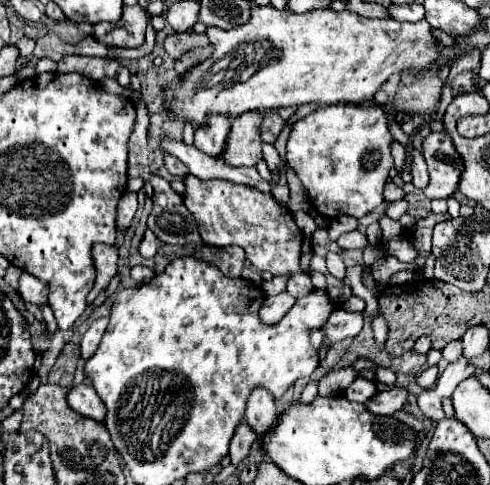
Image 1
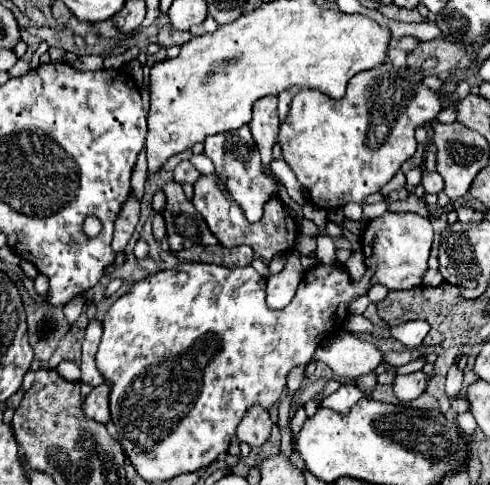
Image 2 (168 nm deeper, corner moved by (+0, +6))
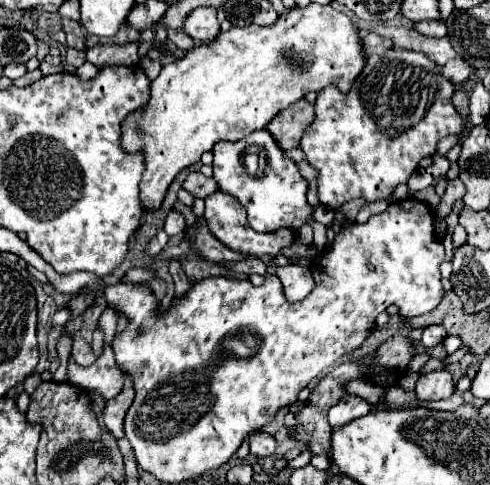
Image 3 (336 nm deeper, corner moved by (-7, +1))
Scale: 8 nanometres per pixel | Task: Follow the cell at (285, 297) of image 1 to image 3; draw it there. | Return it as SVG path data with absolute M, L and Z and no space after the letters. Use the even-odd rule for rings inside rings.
M278 267L276 277L282 281L284 295L288 297L288 301L302 301L314 289L314 279L308 267Z

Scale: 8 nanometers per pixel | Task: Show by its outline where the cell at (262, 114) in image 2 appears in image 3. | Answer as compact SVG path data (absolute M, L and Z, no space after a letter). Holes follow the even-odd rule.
M298 101L296 105L284 109L284 113L278 113L270 123L268 131L276 137L278 145L286 151L292 147L298 147L304 129L314 121L314 105L304 101Z

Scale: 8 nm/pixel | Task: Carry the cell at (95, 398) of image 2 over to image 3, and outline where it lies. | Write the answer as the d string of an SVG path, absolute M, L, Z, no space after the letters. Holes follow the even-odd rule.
M126 377L124 381L124 389L108 401L106 409L104 409L104 427L116 437L124 437L124 417L126 417L126 411L130 409L134 401L134 383L132 383L132 377Z

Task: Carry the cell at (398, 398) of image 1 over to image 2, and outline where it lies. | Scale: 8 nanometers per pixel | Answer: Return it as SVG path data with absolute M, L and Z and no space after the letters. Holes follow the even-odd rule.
M413 372L407 376L397 376L393 382L393 392L401 402L409 402L419 398L425 392L429 376L423 372Z

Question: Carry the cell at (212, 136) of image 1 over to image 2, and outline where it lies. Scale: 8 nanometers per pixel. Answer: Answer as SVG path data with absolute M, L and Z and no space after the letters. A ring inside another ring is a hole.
M241 126L239 130L229 130L223 134L213 134L205 138L205 156L209 156L215 164L215 174L225 180L225 186L233 200L243 208L245 218L249 222L257 222L263 214L263 204L269 200L269 196L277 194L277 186L273 182L269 166L261 164L259 152L253 144L253 138L249 136L249 126Z

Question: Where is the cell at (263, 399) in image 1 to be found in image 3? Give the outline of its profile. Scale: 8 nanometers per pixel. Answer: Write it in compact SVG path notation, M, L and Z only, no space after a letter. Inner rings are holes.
M262 431L254 433L248 441L250 441L250 453L254 453L256 457L268 457L276 449L274 437L268 435L268 433L262 433Z

